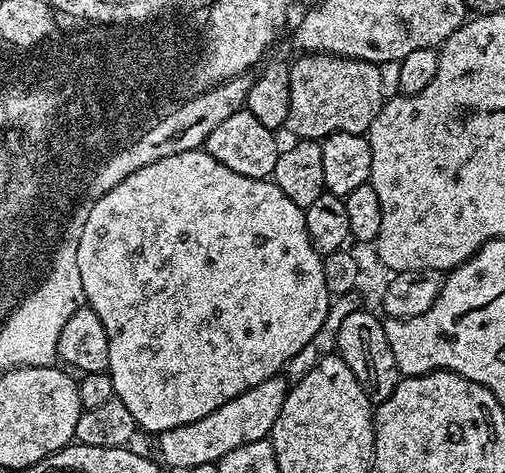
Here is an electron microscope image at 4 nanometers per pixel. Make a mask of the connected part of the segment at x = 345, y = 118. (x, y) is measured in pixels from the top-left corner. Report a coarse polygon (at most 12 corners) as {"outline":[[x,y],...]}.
{"outline":[[333,53],[290,63],[285,130],[366,135],[379,64]]}

